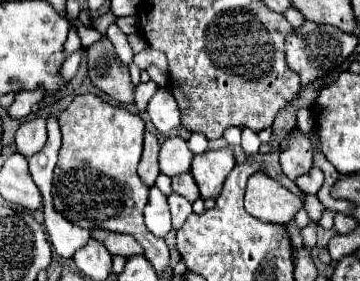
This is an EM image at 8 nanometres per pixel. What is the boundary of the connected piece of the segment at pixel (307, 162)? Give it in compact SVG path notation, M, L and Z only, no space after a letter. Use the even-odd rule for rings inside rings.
M291 135L287 149L281 153L281 169L289 179L307 173L313 167L313 145L309 135Z

